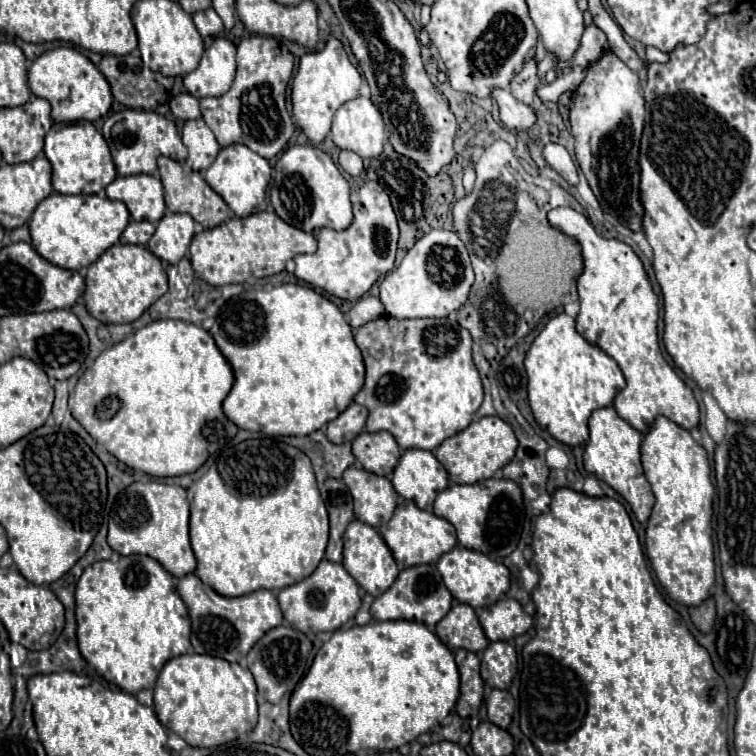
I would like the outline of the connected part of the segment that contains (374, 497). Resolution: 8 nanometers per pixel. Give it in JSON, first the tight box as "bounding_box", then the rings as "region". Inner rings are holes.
{"bounding_box":[344,466,398,528],"region":[[[350,466],[344,472],[344,482],[354,498],[354,514],[358,520],[378,528],[392,518],[398,494],[386,476]]]}

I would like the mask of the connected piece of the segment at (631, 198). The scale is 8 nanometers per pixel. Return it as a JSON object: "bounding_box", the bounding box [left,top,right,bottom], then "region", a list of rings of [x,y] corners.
{"bounding_box":[570,52,644,230],"region":[[[606,52],[598,62],[588,66],[586,78],[572,94],[570,126],[572,126],[572,136],[576,142],[576,160],[598,202],[604,208],[608,208],[630,230],[642,230],[642,224],[640,224],[642,208],[640,208],[640,196],[638,196],[640,168],[636,164],[636,156],[638,156],[640,136],[644,128],[644,96],[640,92],[638,74],[632,72],[614,52]]]}

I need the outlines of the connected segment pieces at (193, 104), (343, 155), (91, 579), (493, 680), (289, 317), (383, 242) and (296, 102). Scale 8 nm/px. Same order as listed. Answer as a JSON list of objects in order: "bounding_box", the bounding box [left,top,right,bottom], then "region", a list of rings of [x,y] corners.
[{"bounding_box":[170,94,200,120],"region":[[[178,94],[170,100],[170,108],[172,114],[178,120],[194,120],[200,116],[200,108],[198,108],[198,98],[194,98],[192,94]]]},{"bounding_box":[340,150,364,176],"region":[[[342,150],[340,152],[340,166],[350,174],[350,176],[360,176],[364,172],[364,164],[362,164],[362,158],[356,154],[356,152],[350,152],[350,150]]]},{"bounding_box":[76,556,190,694],"region":[[[120,556],[115,560],[100,560],[84,570],[76,584],[76,622],[78,646],[84,660],[94,666],[108,682],[136,694],[144,688],[154,688],[160,668],[190,646],[190,616],[188,608],[176,592],[176,580],[150,556]]]},{"bounding_box":[482,642,516,690],"region":[[[490,642],[482,656],[482,678],[492,688],[506,690],[516,674],[516,650],[508,642]]]},{"bounding_box":[210,284,364,436],"region":[[[282,284],[276,286],[272,290],[248,290],[242,292],[234,298],[230,298],[218,312],[214,326],[210,328],[210,334],[216,340],[216,346],[220,348],[220,352],[226,356],[226,360],[232,364],[234,370],[234,386],[230,390],[230,394],[224,400],[224,414],[238,426],[250,432],[262,432],[268,436],[308,436],[312,432],[316,432],[318,428],[322,428],[324,424],[328,424],[330,420],[334,420],[340,412],[344,412],[344,408],[354,400],[354,396],[360,392],[360,388],[364,386],[364,358],[360,348],[354,342],[352,336],[352,328],[346,322],[344,314],[340,312],[340,308],[330,302],[328,298],[324,298],[322,294],[318,294],[314,288],[310,286],[300,286],[300,284]]]},{"bounding_box":[294,180,398,300],"region":[[[370,180],[366,184],[362,184],[362,188],[358,190],[358,202],[354,204],[354,222],[346,228],[346,230],[332,230],[332,228],[322,228],[318,232],[318,250],[312,256],[302,256],[298,254],[294,258],[296,262],[296,278],[322,288],[342,300],[358,300],[360,296],[364,296],[372,284],[388,274],[394,268],[394,256],[396,256],[396,246],[398,246],[398,220],[394,214],[394,208],[390,204],[390,196],[386,194],[386,190],[382,188],[380,182]]]},{"bounding_box":[292,36,362,144],"region":[[[334,36],[326,40],[326,46],[318,52],[306,52],[300,58],[298,70],[292,79],[292,116],[298,128],[302,130],[312,144],[320,144],[330,132],[334,112],[348,100],[358,96],[362,76],[356,66],[350,62],[342,42]]]}]

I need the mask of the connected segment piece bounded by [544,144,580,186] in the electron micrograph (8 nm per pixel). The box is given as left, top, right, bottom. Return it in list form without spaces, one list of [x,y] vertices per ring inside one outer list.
[[[546,144],[546,148],[544,148],[544,158],[546,158],[546,162],[548,162],[570,186],[578,186],[578,182],[580,182],[578,168],[576,168],[574,160],[570,158],[570,154],[566,152],[564,146],[560,146],[560,144]]]

